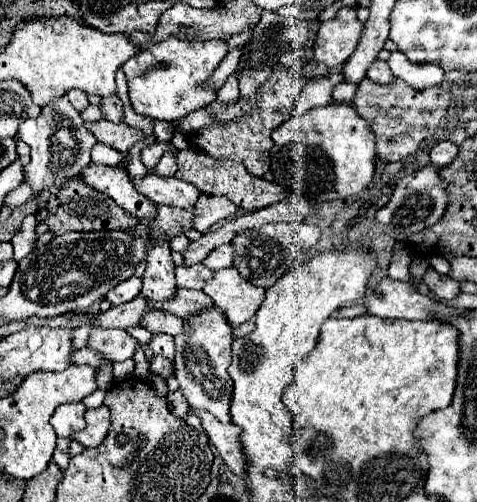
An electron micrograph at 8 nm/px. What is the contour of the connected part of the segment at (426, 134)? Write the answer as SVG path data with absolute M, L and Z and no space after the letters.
M363 78L357 86L355 98L351 100L351 106L361 118L367 120L371 132L375 134L377 158L385 162L399 162L415 154L421 142L435 134L441 118L447 114L449 104L451 94L441 86L413 90L401 78L393 78L393 82L389 84L375 84L369 78Z

